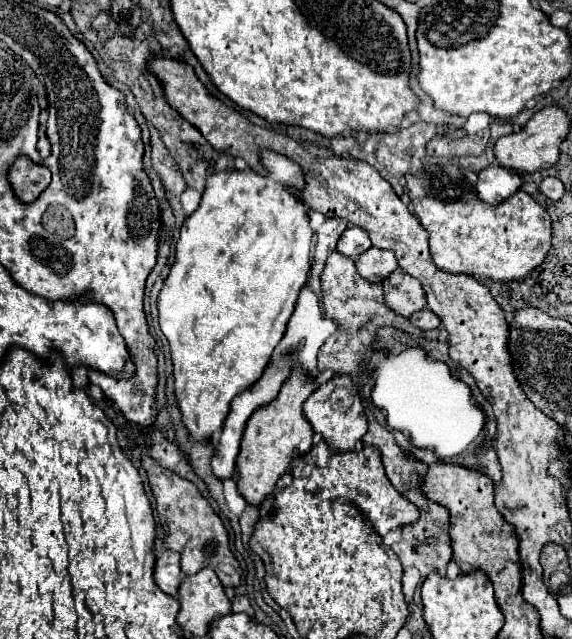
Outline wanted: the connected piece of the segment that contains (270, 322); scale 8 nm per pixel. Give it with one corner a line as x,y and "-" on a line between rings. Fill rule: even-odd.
271,150
261,154
261,162
265,162
267,176
261,176
255,170
223,170
207,178
199,208
189,214
181,226
175,264
157,300
159,326
171,344
175,396
183,412
185,428
191,432
193,440
207,440
223,426
221,440
211,458
213,472
219,480
233,478
235,474
235,460
249,416
277,398
283,382
293,370
291,360
295,358
295,352
287,352
277,362
269,362
269,358
285,334
299,290
307,282
311,270
309,254
313,232
309,226
309,212
295,194
305,186
303,170
291,158
283,158

